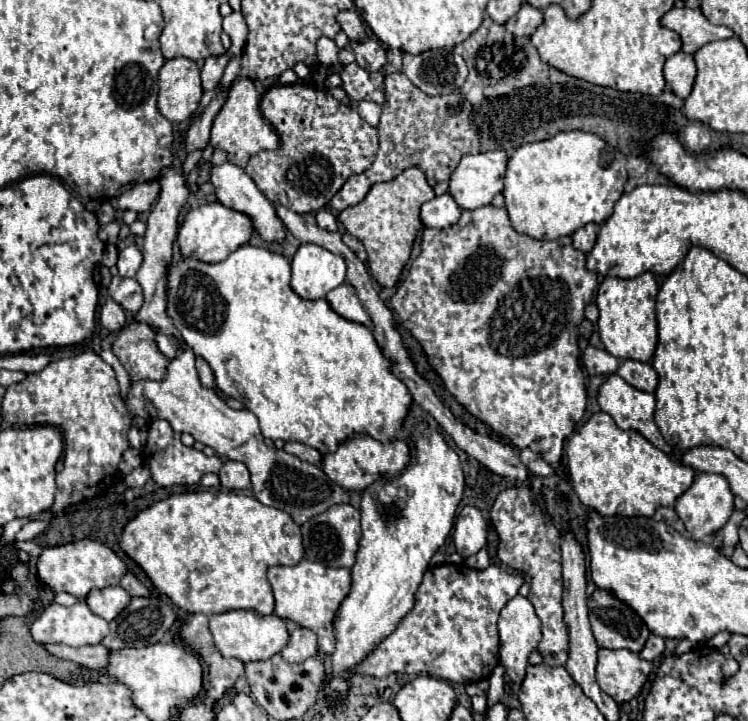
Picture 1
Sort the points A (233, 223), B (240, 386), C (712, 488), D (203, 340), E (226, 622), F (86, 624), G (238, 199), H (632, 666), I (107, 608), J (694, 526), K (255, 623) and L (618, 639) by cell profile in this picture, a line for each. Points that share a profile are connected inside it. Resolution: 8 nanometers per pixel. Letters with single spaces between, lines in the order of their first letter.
A
B D
C J
E K
F
G
H
I
L

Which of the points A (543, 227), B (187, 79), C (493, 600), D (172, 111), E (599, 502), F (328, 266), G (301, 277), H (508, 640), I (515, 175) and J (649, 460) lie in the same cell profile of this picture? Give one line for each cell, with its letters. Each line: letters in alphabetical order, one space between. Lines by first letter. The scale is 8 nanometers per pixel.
A I
B D
C
E J
F G
H

